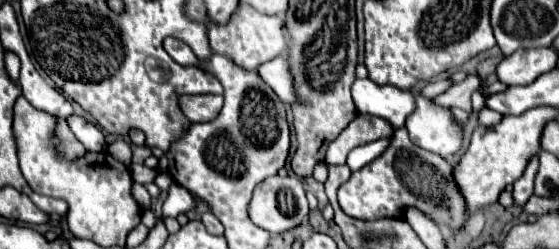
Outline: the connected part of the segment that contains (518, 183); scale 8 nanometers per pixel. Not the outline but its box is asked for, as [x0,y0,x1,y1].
[513,158,539,206]

